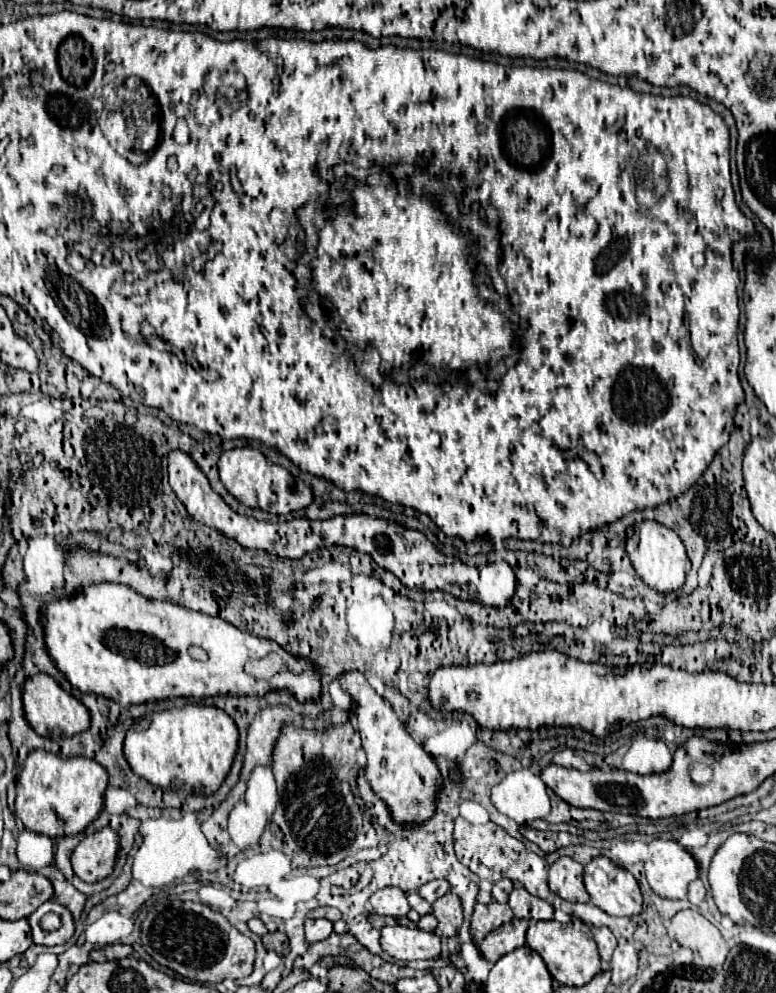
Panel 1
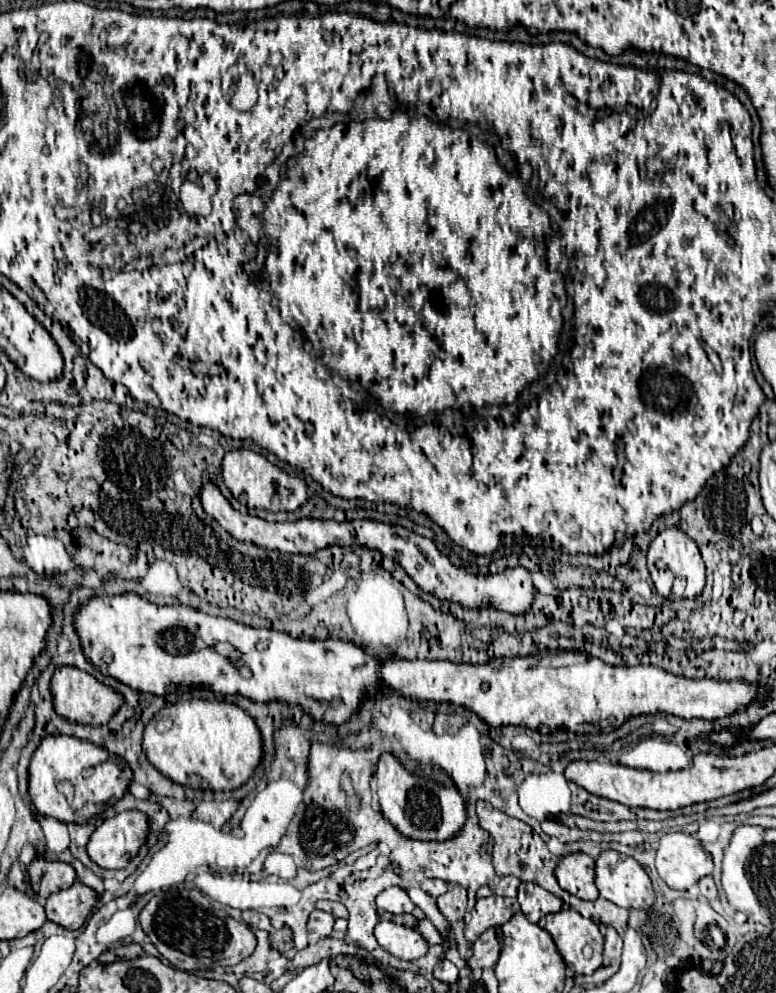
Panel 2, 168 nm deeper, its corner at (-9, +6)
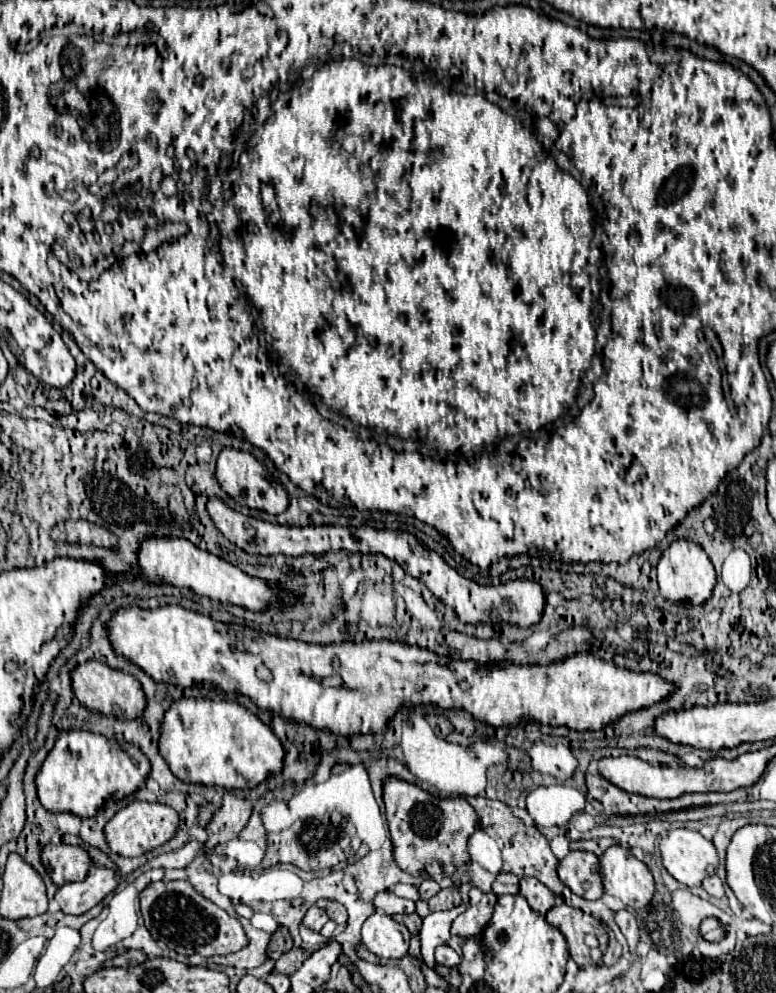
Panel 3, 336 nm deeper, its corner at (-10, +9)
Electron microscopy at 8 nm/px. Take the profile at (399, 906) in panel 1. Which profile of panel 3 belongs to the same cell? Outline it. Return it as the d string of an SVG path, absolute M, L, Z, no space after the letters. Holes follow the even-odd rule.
M382 891L374 899L376 909L386 911L386 915L396 915L396 913L414 913L414 901L402 899L394 895L392 891Z

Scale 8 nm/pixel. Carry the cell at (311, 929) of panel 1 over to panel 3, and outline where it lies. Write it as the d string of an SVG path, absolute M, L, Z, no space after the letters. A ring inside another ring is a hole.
M314 905L314 907L310 907L308 913L304 915L304 921L302 921L302 923L304 923L306 927L310 927L312 931L320 931L320 929L326 925L326 921L328 921L326 911Z

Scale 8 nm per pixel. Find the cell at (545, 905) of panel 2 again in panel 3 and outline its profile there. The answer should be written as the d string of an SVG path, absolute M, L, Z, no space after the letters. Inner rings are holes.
M522 877L520 879L520 895L540 915L544 915L556 903L554 893L546 885L542 885L538 879L534 879L534 877Z

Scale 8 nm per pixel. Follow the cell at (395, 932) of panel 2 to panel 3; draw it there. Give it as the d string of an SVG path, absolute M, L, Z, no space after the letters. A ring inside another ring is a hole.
M374 913L362 925L362 943L380 959L400 959L408 953L410 931L392 917Z

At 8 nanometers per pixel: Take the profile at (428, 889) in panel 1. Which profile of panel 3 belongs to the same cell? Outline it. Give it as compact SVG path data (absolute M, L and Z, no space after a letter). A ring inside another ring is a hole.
M426 877L426 879L418 885L418 891L420 891L420 897L422 897L424 901L428 901L428 899L432 899L432 897L440 891L440 885L438 885L434 879Z

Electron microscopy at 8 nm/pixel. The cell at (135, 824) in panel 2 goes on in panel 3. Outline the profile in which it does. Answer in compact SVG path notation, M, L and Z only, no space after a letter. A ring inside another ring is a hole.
M134 801L128 807L120 809L104 827L104 837L112 853L120 857L140 857L146 851L152 851L164 845L174 835L174 825L178 825L178 817L174 817L174 809L162 803L144 803Z

